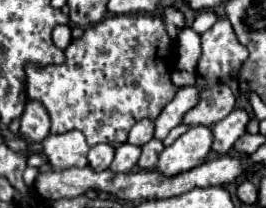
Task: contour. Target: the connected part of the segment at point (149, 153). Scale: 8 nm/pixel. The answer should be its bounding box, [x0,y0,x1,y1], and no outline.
[137,139,163,171]

